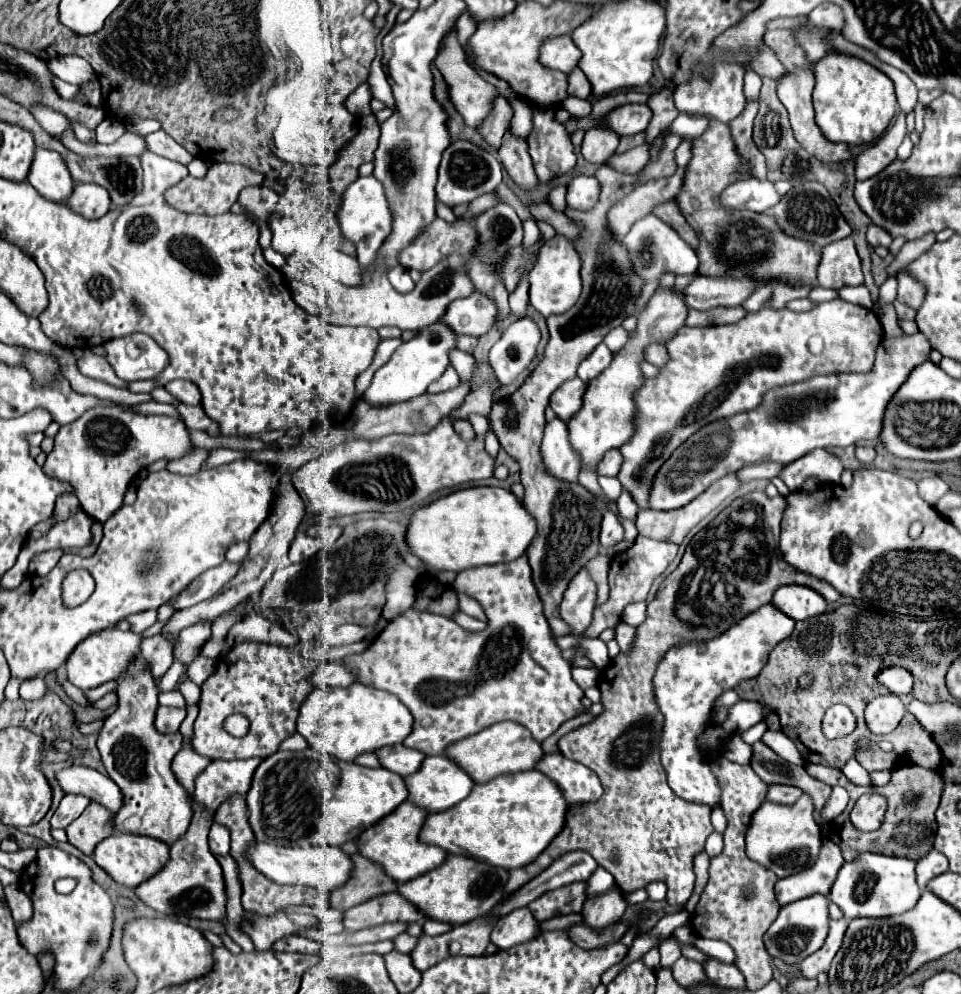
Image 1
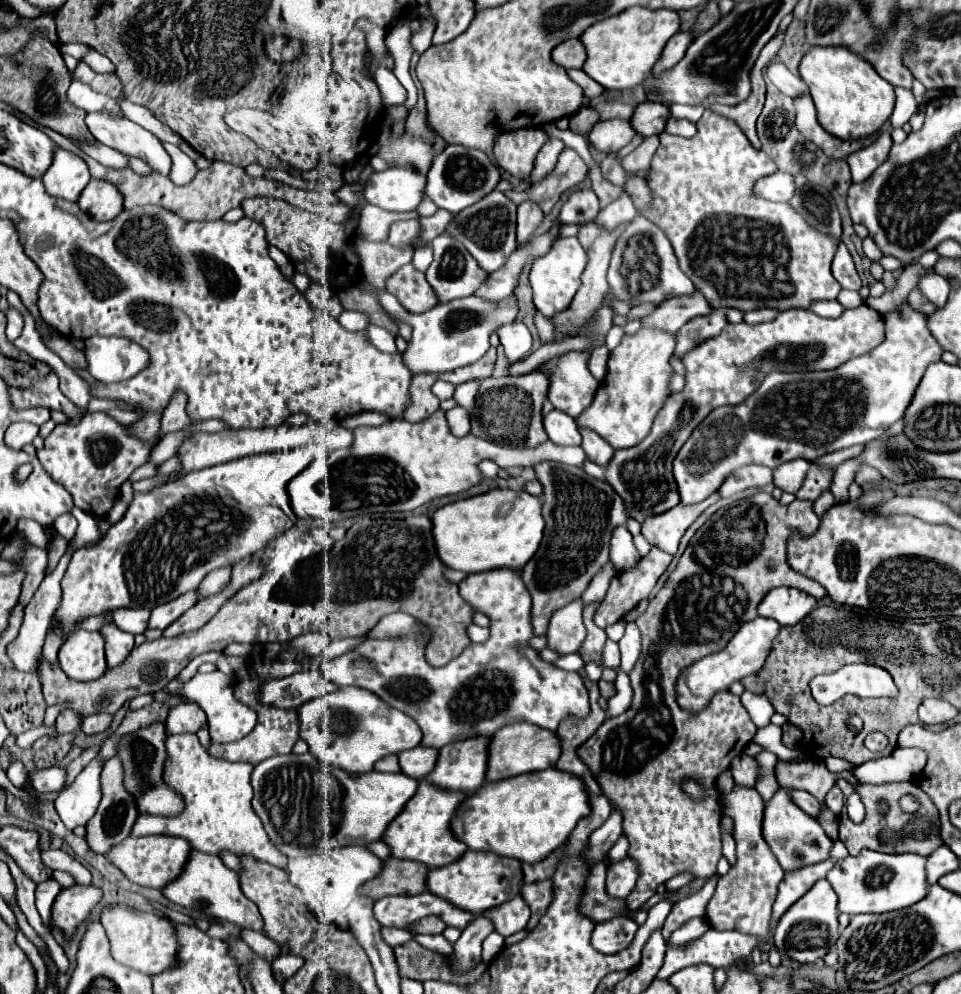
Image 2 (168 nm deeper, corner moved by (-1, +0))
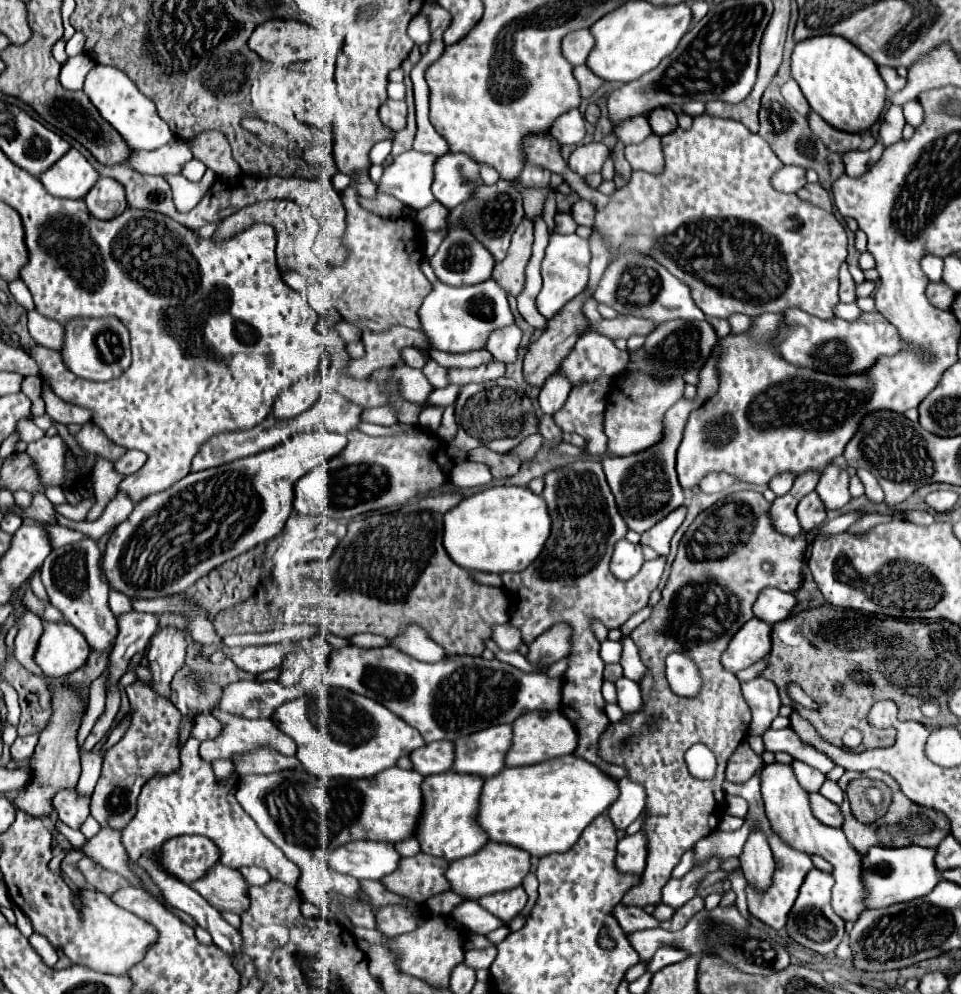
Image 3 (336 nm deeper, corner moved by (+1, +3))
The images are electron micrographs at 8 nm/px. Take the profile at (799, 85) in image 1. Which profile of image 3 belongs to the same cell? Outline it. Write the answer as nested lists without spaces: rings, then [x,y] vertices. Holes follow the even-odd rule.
[[[810,113],[808,115],[808,123],[810,123],[810,129],[822,139],[822,143],[834,151],[834,153],[846,153],[846,151],[864,151],[864,149],[870,149],[874,143],[876,143],[876,137],[872,137],[870,131],[864,131],[864,133],[846,133],[846,131],[840,131],[840,129],[834,129],[832,125],[828,125],[818,113]]]

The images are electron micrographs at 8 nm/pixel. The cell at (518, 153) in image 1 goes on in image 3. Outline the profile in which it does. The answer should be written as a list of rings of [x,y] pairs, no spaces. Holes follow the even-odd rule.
[[[524,219],[512,235],[508,255],[504,257],[504,261],[496,263],[494,273],[492,273],[492,279],[502,289],[506,289],[506,293],[510,293],[514,297],[522,291],[522,285],[524,285],[524,269],[530,261],[532,241],[534,241],[532,231],[534,231],[534,227],[530,225],[528,219]]]

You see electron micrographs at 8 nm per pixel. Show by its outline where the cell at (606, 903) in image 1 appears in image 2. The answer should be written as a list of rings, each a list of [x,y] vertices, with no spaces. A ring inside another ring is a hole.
[[[624,858],[620,862],[610,864],[608,876],[606,876],[608,896],[624,900],[632,892],[636,878],[638,878],[638,868],[636,868],[636,862],[632,858]]]

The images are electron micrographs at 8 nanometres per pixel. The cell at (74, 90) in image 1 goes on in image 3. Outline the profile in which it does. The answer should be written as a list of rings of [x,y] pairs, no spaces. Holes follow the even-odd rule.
[[[86,53],[76,55],[76,57],[68,57],[68,61],[62,65],[62,73],[60,73],[60,83],[64,85],[64,89],[70,91],[80,91],[84,87],[84,79],[86,73],[96,65],[96,61],[92,57],[88,57]]]

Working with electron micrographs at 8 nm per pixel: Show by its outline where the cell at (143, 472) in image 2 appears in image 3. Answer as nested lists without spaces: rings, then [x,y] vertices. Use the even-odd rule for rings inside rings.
[[[98,457],[94,463],[94,471],[92,471],[92,479],[94,479],[94,493],[96,493],[96,503],[92,505],[92,509],[86,515],[86,521],[96,521],[104,507],[114,499],[116,491],[118,491],[118,483],[124,479],[124,475],[116,473],[112,469],[112,463],[108,459]]]

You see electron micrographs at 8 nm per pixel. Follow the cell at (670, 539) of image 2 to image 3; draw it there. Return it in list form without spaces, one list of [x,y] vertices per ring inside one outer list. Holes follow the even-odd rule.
[[[678,507],[664,521],[660,521],[650,531],[646,531],[642,535],[642,539],[640,539],[640,545],[652,547],[658,555],[668,555],[668,551],[670,551],[670,539],[676,533],[676,529],[682,525],[684,517],[686,517],[686,507]]]

